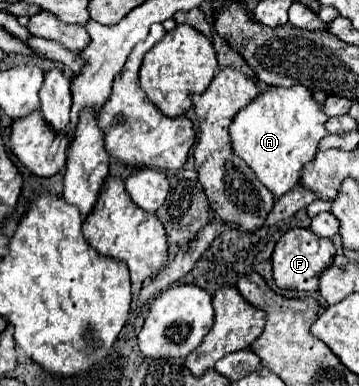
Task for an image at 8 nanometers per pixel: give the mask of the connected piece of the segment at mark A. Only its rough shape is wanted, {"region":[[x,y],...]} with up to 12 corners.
{"region":[[304,86],[266,88],[232,150],[282,198],[328,134]]}

